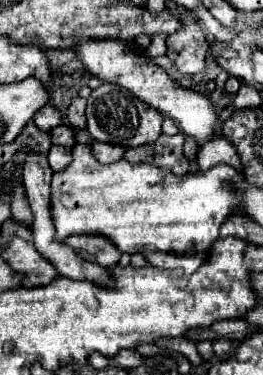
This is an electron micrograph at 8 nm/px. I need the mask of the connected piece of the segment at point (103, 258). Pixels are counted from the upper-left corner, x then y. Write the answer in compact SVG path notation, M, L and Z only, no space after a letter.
M95 233L69 235L65 239L65 243L75 247L79 253L93 255L93 263L97 263L101 267L115 265L119 261L119 257L121 257L121 251L105 235L95 235Z

